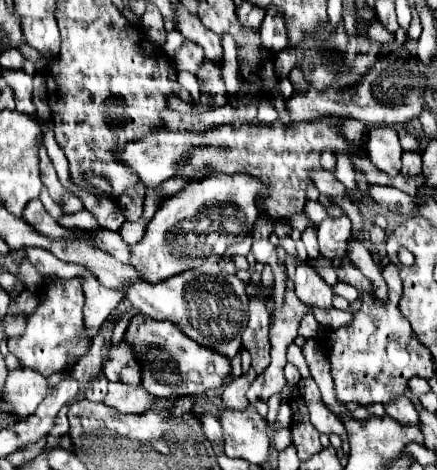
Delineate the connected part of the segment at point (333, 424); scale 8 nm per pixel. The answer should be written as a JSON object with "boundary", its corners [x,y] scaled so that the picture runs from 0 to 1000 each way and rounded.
{"boundary":[[[714,802],[686,811],[686,832],[691,832],[691,845],[696,845],[700,857],[705,857],[705,879],[709,879],[714,904],[719,904],[732,921],[746,921],[746,926],[769,921],[769,926],[778,926],[783,934],[794,934],[796,921],[792,921],[792,913],[787,913],[787,900],[741,862],[728,823],[714,823],[714,811],[719,811]]]}

